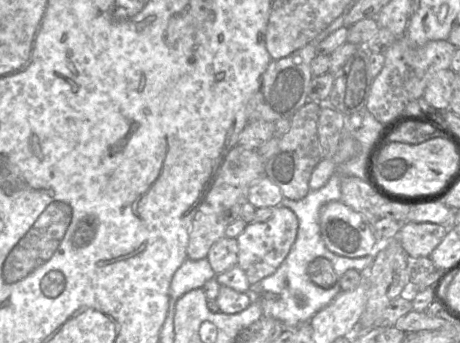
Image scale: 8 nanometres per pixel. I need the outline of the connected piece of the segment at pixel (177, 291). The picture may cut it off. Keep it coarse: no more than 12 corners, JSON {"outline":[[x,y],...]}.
{"outline":[[207,258],[186,259],[170,284],[167,314],[185,293],[217,274]]}

